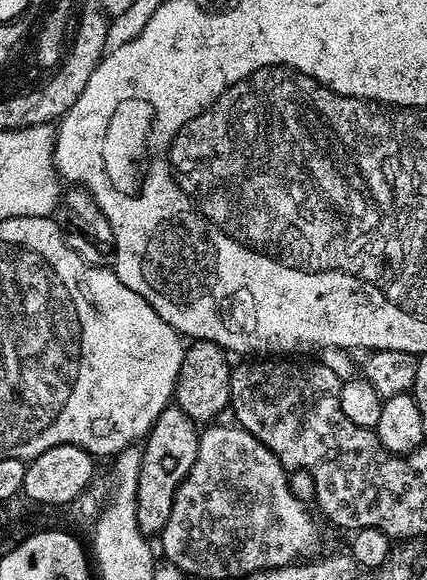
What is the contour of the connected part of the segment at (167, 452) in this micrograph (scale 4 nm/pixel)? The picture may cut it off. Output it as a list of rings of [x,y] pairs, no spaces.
[[[168,406],[159,414],[158,421],[145,437],[138,483],[138,526],[143,536],[159,535],[168,522],[176,490],[196,462],[199,435],[200,428],[196,421],[188,418],[184,410]]]

